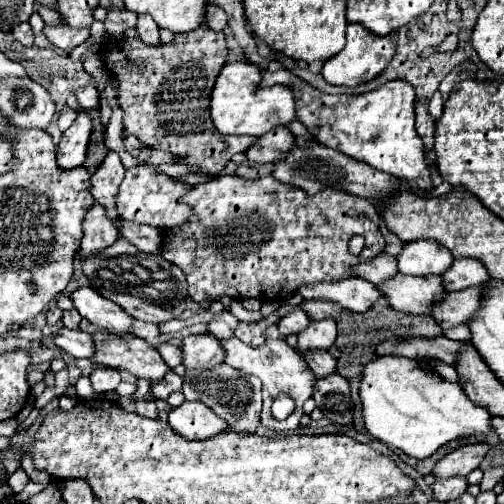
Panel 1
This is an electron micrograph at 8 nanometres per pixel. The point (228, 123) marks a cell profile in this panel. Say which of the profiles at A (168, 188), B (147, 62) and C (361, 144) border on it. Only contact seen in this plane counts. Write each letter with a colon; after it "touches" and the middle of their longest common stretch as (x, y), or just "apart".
A: apart
B: touches (210, 114)
C: touches (285, 86)

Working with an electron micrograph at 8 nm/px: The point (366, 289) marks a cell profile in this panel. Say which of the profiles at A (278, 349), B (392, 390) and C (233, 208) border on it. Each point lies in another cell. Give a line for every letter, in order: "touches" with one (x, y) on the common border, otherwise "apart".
A: apart
B: apart
C: touches (345, 278)

